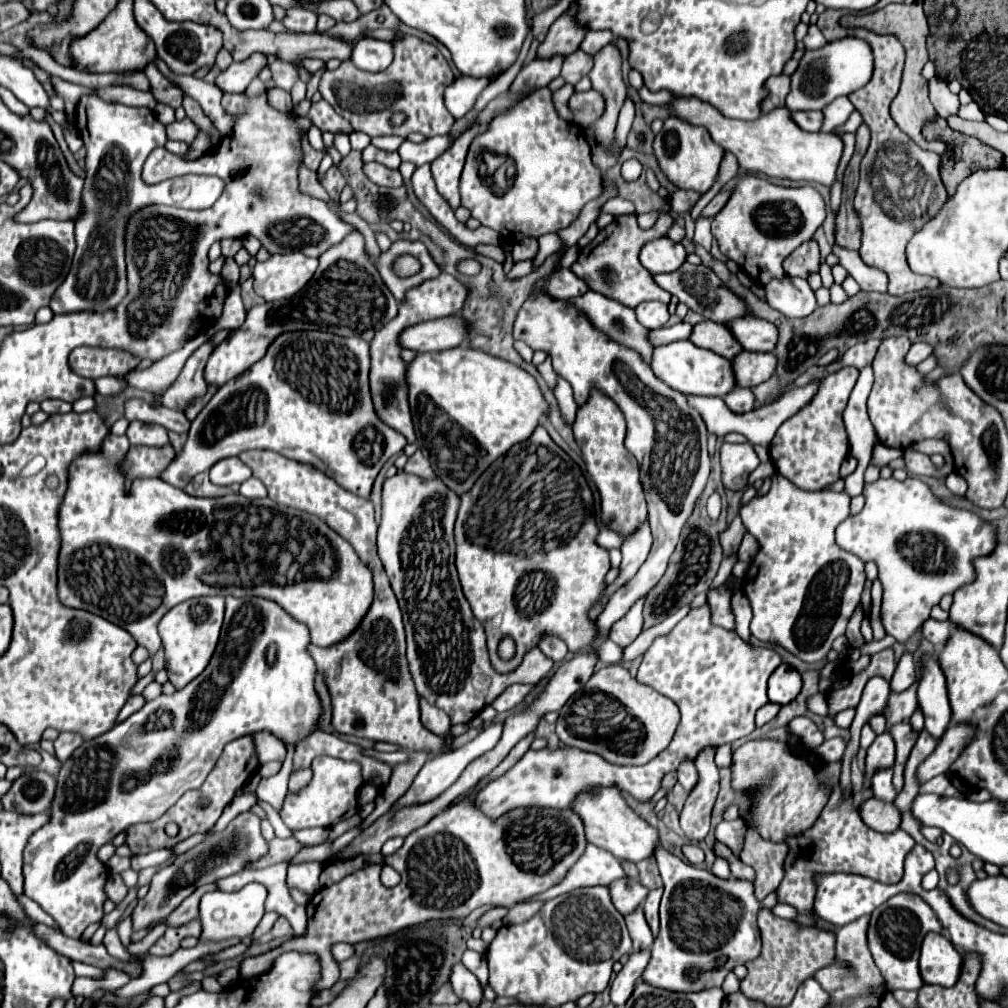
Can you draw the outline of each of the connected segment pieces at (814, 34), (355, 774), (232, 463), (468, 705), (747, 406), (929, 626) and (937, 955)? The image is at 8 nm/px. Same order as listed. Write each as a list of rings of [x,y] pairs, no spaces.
[[[809,24],[809,32],[807,32],[803,44],[805,44],[805,48],[819,48],[821,44],[825,44],[825,38],[815,24]]]
[[[320,756],[313,760],[311,768],[313,771],[311,784],[303,788],[299,794],[288,792],[283,810],[281,810],[283,822],[293,832],[303,830],[303,828],[313,828],[313,826],[333,828],[345,816],[355,814],[355,798],[357,798],[359,788],[363,786],[361,766],[356,761]]]
[[[237,456],[233,458],[223,458],[221,462],[217,462],[211,470],[211,482],[217,486],[231,486],[231,484],[241,484],[247,478],[251,478],[251,470],[249,466],[245,466]]]
[[[397,472],[383,484],[383,514],[377,536],[379,558],[403,612],[407,658],[417,692],[447,712],[453,724],[473,720],[509,686],[537,684],[553,668],[553,662],[539,648],[529,650],[519,670],[511,674],[499,674],[491,668],[483,626],[473,618],[455,570],[453,526],[457,510],[459,496],[449,488],[443,492],[439,482]]]
[[[735,388],[735,392],[729,392],[729,396],[725,396],[723,400],[733,412],[739,414],[755,408],[755,394],[749,388]]]
[[[927,618],[927,620],[921,624],[923,636],[925,636],[929,642],[933,642],[933,646],[935,646],[937,652],[941,650],[941,646],[945,644],[945,640],[949,638],[951,630],[953,630],[953,624],[951,624],[949,620],[937,622],[935,618]]]
[[[927,934],[921,946],[921,976],[929,984],[953,986],[959,980],[963,956],[943,934]]]

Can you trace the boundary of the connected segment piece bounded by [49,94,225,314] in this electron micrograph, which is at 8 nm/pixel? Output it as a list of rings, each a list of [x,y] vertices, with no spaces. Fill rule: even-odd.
[[[85,94],[77,102],[75,126],[85,142],[85,184],[81,192],[81,214],[75,220],[77,250],[65,282],[57,288],[49,308],[55,314],[67,312],[105,312],[113,310],[127,292],[125,272],[125,230],[129,218],[153,204],[177,206],[185,210],[209,208],[225,190],[217,176],[187,174],[149,186],[141,178],[145,158],[159,146],[167,144],[165,126],[149,108],[131,108],[111,104],[97,94]],[[107,168],[111,174],[107,174]]]

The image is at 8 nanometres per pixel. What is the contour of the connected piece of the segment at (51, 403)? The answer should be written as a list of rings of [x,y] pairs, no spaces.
[[[43,400],[41,410],[47,414],[63,414],[63,412],[71,412],[73,408],[69,402],[63,402],[63,400]]]

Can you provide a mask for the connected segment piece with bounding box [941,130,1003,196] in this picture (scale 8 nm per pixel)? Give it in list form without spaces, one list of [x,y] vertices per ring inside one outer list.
[[[949,130],[947,144],[951,146],[951,156],[943,156],[941,162],[941,178],[949,192],[949,196],[955,194],[959,182],[965,180],[965,176],[977,172],[979,168],[1001,168],[1003,166],[1003,154],[987,148],[979,154],[979,140],[959,134],[955,130]]]

